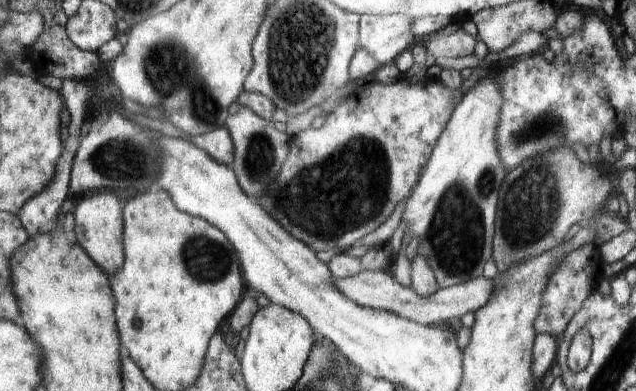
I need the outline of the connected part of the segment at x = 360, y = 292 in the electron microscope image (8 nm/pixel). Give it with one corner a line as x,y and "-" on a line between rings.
362,271
355,276
335,279
335,285
341,293
349,297
355,303
375,308
376,310
385,310
393,312
395,315
403,316
408,320
413,320
424,326
439,326
443,321
451,317
465,315
468,311
475,313
480,307
486,304
494,290
494,279
487,279
483,276
470,279
469,282
463,282
446,288
439,288
429,297
420,296
411,286
399,284
390,273
379,271

